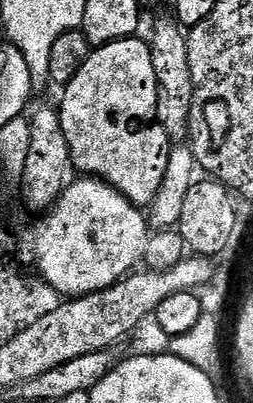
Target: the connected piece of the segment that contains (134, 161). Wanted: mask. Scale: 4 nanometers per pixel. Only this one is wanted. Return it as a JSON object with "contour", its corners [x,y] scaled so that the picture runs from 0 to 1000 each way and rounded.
{"contour":[[[565,102],[534,104],[474,104],[462,124],[486,139],[455,136],[443,146],[435,114],[379,114],[332,149],[320,171],[257,208],[265,228],[249,236],[249,258],[229,258],[225,273],[292,422],[419,454],[538,516],[565,519],[565,511],[577,516],[605,506],[640,469],[672,372],[660,335],[617,298],[632,223],[605,176],[597,124]]]}

